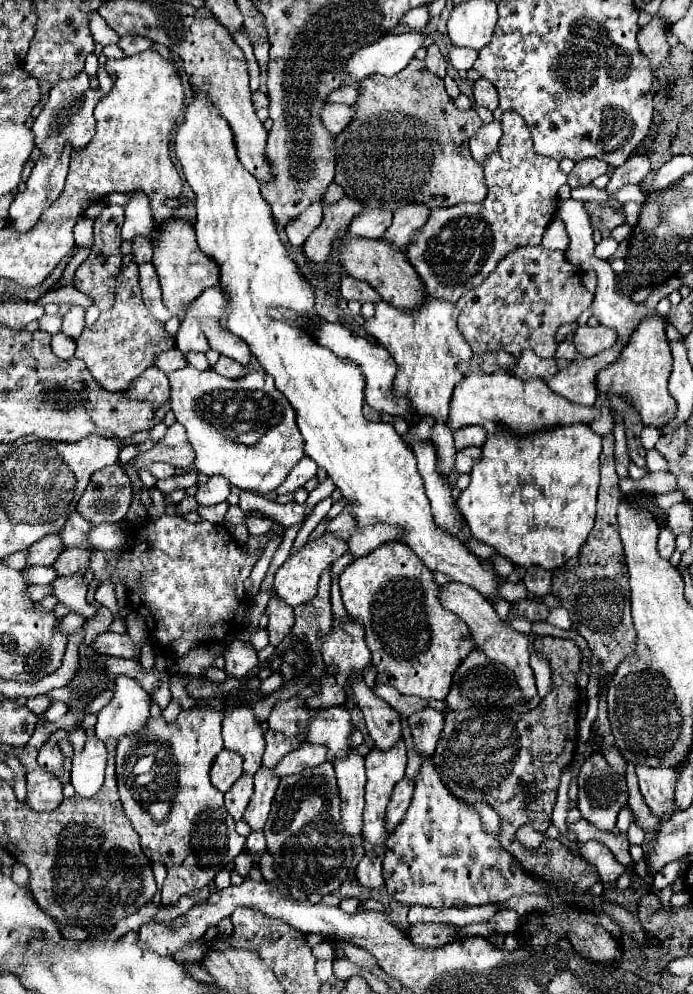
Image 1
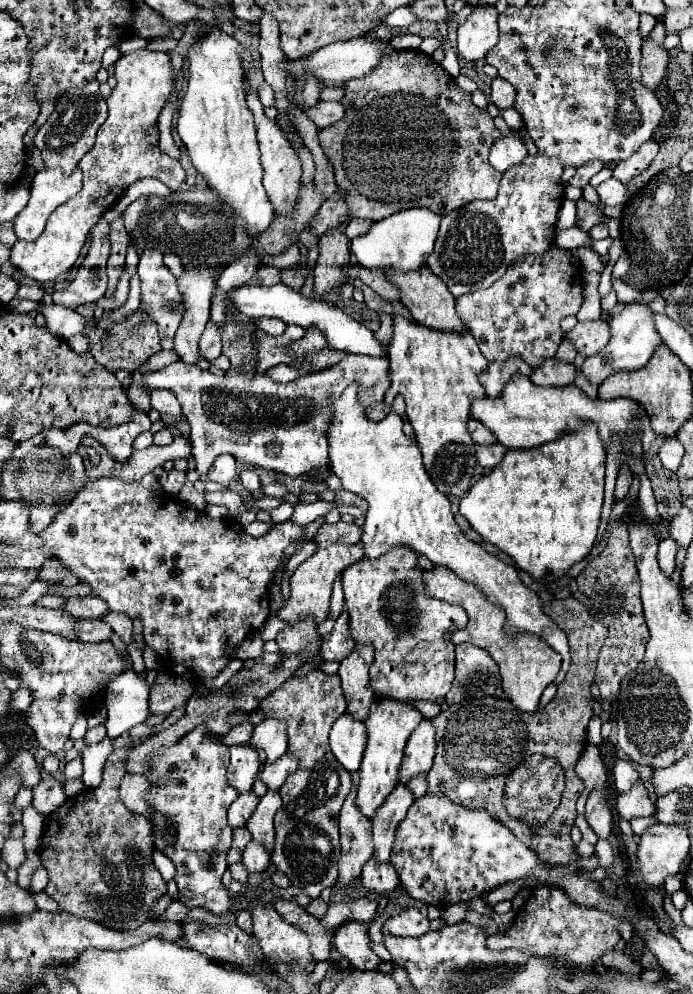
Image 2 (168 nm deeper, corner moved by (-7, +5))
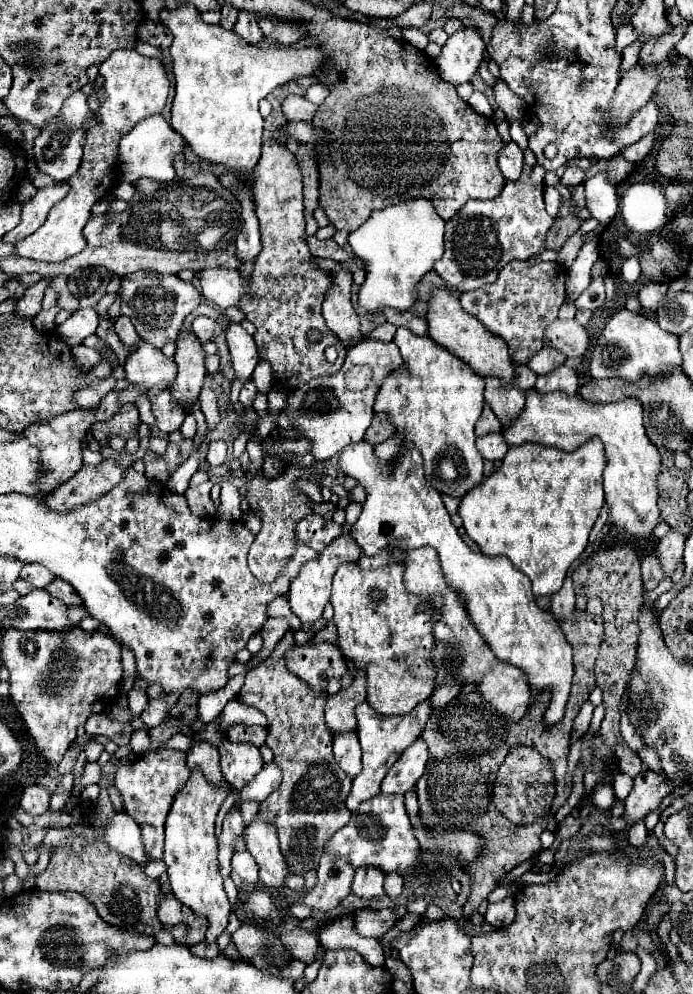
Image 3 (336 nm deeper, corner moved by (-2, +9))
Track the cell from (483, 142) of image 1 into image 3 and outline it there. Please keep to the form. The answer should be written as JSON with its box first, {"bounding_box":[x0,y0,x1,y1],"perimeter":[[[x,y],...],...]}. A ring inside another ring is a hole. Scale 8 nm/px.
{"bounding_box":[497,141,523,181],"perimeter":[[[513,141],[505,143],[505,147],[499,151],[497,163],[507,181],[517,181],[523,167],[523,151]]]}

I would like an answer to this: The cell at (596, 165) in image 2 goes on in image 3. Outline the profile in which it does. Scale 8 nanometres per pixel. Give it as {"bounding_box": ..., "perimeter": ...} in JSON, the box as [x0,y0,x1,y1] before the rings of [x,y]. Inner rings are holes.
{"bounding_box":[561,165,585,187],"perimeter":[[[573,165],[573,167],[567,167],[565,169],[565,175],[561,177],[561,185],[569,187],[569,185],[579,185],[585,181],[585,169],[579,167],[579,165]]]}

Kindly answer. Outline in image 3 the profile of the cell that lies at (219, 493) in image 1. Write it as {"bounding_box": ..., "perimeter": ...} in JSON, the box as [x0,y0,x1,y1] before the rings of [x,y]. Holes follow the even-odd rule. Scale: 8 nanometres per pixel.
{"bounding_box":[207,441,227,467],"perimeter":[[[211,441],[209,453],[207,453],[207,463],[211,467],[219,467],[225,463],[225,459],[227,459],[227,443],[225,441]]]}

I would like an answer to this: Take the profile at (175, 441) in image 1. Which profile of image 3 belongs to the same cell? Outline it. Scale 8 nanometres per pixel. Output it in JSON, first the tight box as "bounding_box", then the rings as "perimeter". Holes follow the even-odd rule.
{"bounding_box":[45,459,127,511],"perimeter":[[[103,459],[99,465],[83,465],[67,483],[57,487],[45,499],[45,505],[63,511],[75,509],[113,489],[117,481],[125,477],[125,473],[127,467],[117,465],[113,459]]]}

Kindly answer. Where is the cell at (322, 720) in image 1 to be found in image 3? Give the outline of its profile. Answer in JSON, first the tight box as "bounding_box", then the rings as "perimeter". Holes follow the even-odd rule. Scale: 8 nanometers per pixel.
{"bounding_box":[333,731,361,777],"perimeter":[[[353,731],[337,733],[333,737],[333,753],[335,753],[335,761],[349,777],[355,777],[361,771],[361,747]]]}

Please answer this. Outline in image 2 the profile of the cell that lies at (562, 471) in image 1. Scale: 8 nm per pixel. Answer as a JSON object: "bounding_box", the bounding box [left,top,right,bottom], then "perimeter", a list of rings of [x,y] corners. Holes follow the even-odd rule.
{"bounding_box":[460,423,606,579],"perimeter":[[[584,423],[582,429],[578,429],[578,431],[574,431],[574,433],[568,433],[568,435],[564,435],[562,439],[556,439],[556,441],[552,441],[552,443],[544,443],[544,445],[534,447],[534,449],[510,449],[510,451],[504,455],[504,461],[502,461],[496,469],[492,469],[490,475],[482,477],[480,481],[476,481],[476,483],[470,487],[470,491],[466,493],[466,497],[464,497],[462,503],[460,503],[460,513],[466,517],[466,521],[470,523],[470,527],[482,537],[482,541],[486,541],[486,543],[490,543],[490,545],[496,545],[496,547],[502,549],[506,555],[510,555],[510,557],[514,559],[514,563],[516,563],[518,569],[530,573],[534,579],[544,579],[544,577],[548,577],[548,575],[554,577],[554,579],[558,579],[558,577],[562,577],[574,563],[582,561],[582,559],[590,553],[590,549],[592,549],[592,545],[594,545],[594,541],[596,541],[598,525],[600,525],[600,511],[602,511],[602,503],[604,503],[605,471],[606,453],[604,453],[604,445],[602,445],[602,441],[600,441],[600,437],[598,437],[598,429],[596,429],[594,423]]]}

